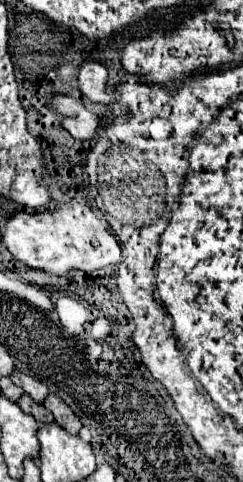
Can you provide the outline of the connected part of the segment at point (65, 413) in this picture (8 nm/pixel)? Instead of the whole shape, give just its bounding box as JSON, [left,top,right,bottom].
[43,393,81,433]

